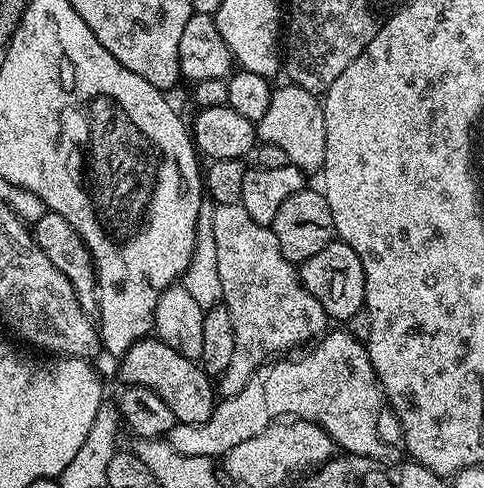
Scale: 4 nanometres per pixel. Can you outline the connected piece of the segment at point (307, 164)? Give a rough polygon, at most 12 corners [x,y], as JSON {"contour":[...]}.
{"contour":[[291,82],[256,124],[264,144],[319,173],[326,158],[321,97]]}

